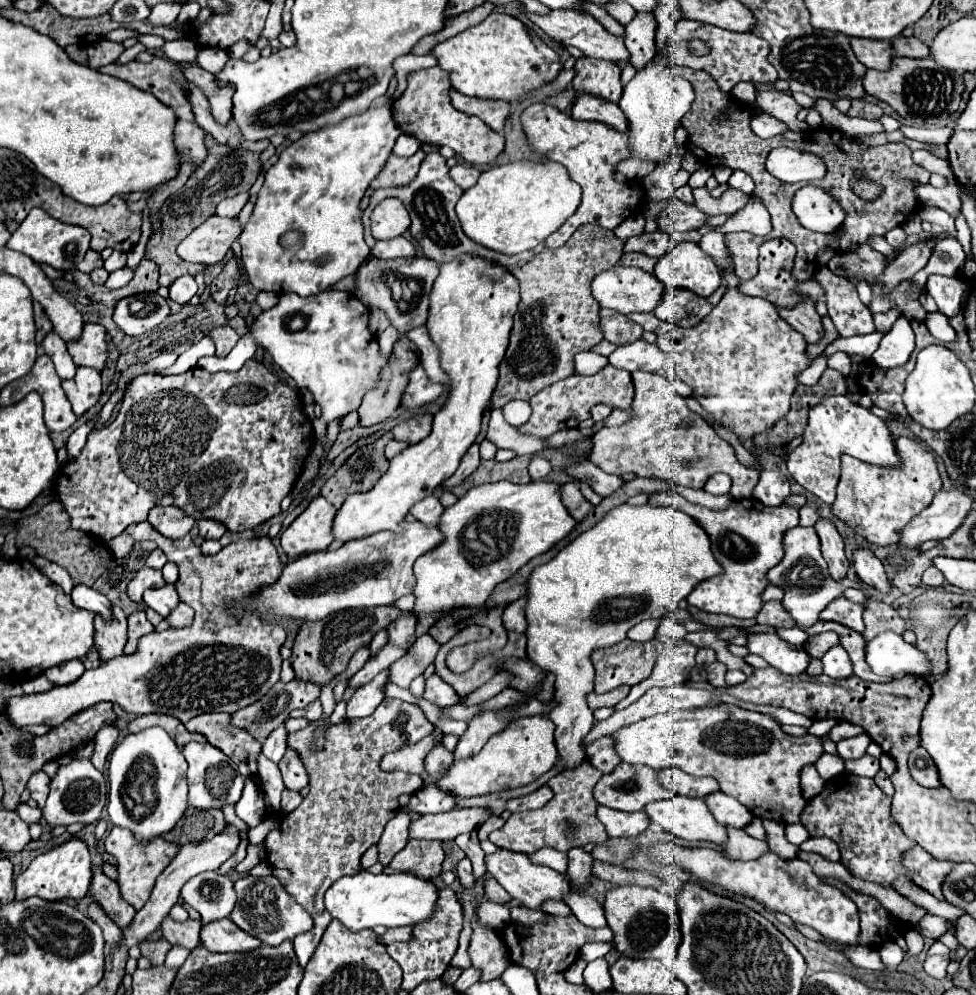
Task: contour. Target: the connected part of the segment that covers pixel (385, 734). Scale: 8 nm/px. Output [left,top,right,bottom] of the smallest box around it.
[267,699,433,967]

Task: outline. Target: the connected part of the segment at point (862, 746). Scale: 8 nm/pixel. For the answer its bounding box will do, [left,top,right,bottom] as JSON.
[837,733,871,759]

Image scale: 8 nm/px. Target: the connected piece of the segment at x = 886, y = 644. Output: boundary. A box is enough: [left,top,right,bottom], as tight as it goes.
[865,631,929,677]

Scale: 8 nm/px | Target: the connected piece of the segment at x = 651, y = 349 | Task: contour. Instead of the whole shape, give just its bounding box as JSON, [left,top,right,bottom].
[609,339,669,373]

